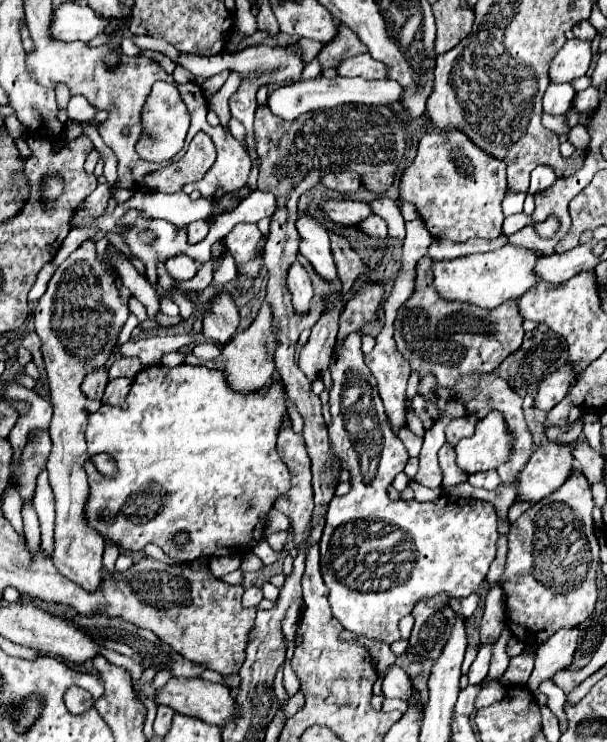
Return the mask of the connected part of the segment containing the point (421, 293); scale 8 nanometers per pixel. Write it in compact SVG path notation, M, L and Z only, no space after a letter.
M425 255L419 263L417 263L417 285L415 285L415 293L399 307L397 311L397 319L395 319L395 343L399 353L409 361L411 371L415 371L419 375L419 379L423 379L425 375L433 375L437 381L437 389L441 387L453 387L459 379L467 377L467 375L485 375L485 373L493 373L503 361L505 357L509 357L513 351L517 351L521 347L523 341L523 317L517 311L517 301L505 301L503 305L495 307L495 309L481 309L477 305L471 303L461 303L461 301L447 301L443 299L437 289L433 287L433 269L431 269L433 261L429 255Z

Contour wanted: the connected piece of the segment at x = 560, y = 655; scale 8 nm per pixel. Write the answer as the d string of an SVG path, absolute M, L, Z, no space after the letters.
M579 627L571 629L559 629L555 635L551 635L545 643L537 647L537 659L535 669L527 681L527 689L533 693L537 691L537 685L545 679L545 671L561 671L571 665L575 645L579 637Z

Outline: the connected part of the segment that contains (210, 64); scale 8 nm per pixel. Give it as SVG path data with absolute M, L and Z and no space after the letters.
M131 35L133 43L141 49L153 49L153 51L159 51L163 55L167 55L169 59L173 59L175 63L183 65L185 69L189 69L195 77L199 75L215 75L219 73L221 69L233 69L237 73L241 73L243 81L245 81L245 91L241 91L241 107L231 107L231 115L237 117L243 125L245 125L245 143L247 143L247 149L249 149L249 157L251 157L251 163L253 163L253 169L249 173L249 185L251 189L257 187L257 173L259 173L259 167L255 163L257 157L257 151L255 151L255 143L253 143L253 117L255 117L255 109L257 109L257 101L255 101L255 93L257 89L263 85L263 83L281 83L281 81L299 81L299 75L303 71L303 61L301 61L301 55L297 51L295 45L289 45L289 47L269 47L269 45L253 45L253 47L247 47L239 53L219 53L215 57L203 57L203 55L193 55L193 53L181 53L177 51L171 43L163 41L163 39L153 39L153 37L137 37L137 35Z

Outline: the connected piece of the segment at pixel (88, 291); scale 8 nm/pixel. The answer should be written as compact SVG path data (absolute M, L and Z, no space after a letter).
M91 239L83 241L81 247L71 253L65 263L57 267L49 279L45 295L39 299L39 305L33 313L35 331L41 339L41 351L45 353L53 419L51 419L51 441L53 449L47 461L49 483L55 493L55 551L53 563L61 575L83 585L85 589L95 589L101 577L101 555L103 555L103 537L85 517L85 505L89 499L87 473L83 463L87 457L85 429L87 419L101 407L101 401L87 399L79 387L87 373L97 367L103 367L113 353L113 345L119 337L123 323L129 317L127 299L131 291L123 287L115 271L107 273L97 263L95 243Z

